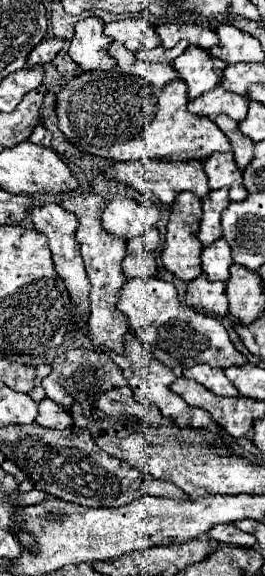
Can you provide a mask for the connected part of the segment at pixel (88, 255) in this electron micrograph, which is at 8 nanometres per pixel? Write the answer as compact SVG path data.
M71 193L71 195L63 195L63 207L67 211L71 211L77 221L77 241L81 247L81 257L85 261L85 269L87 269L87 277L91 281L91 317L87 321L89 325L89 333L87 337L93 343L95 351L115 351L115 353L125 353L125 339L127 333L131 331L127 317L117 309L117 301L119 301L119 291L123 287L125 275L121 271L121 261L125 257L125 241L121 239L113 239L111 235L107 235L107 231L101 227L101 213L105 207L105 199L95 195L95 193Z

